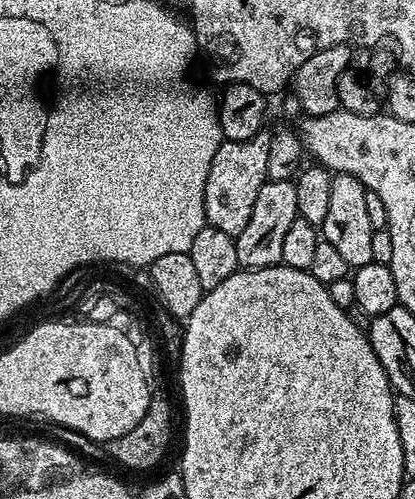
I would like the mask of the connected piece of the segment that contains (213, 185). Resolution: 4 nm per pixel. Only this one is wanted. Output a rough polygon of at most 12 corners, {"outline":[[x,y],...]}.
{"outline":[[271,134],[224,140],[205,180],[206,225],[234,236],[268,181]]}

